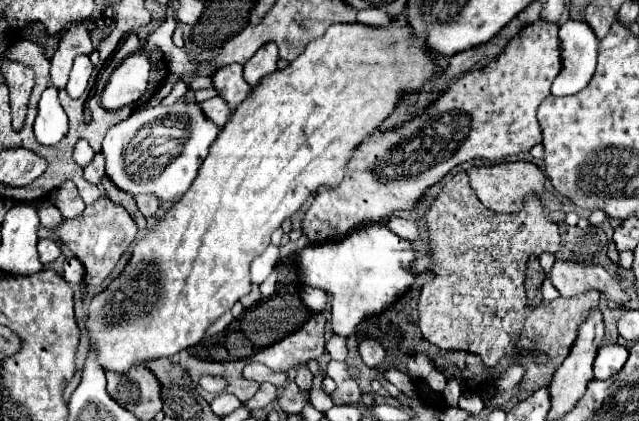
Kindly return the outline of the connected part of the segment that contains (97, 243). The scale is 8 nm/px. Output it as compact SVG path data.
M105 193L93 205L87 205L85 211L79 217L63 219L61 225L53 233L83 263L83 267L85 267L85 283L87 285L99 285L113 271L119 257L133 243L133 239L137 235L137 225L129 217L125 207L111 201L109 195Z

